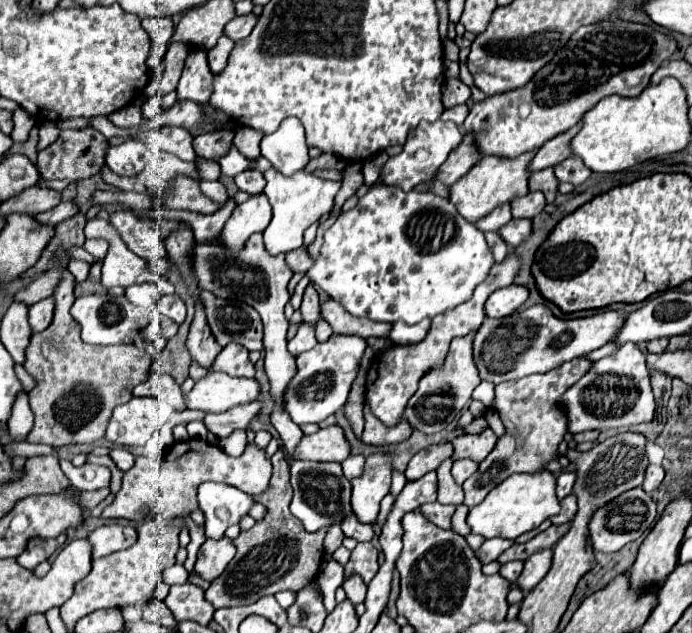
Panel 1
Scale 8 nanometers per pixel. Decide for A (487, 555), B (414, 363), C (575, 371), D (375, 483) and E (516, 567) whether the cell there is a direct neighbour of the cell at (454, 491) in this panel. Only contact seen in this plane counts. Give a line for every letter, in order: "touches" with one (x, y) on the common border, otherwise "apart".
A: apart
B: apart
C: touches (463, 493)
D: apart
E: apart

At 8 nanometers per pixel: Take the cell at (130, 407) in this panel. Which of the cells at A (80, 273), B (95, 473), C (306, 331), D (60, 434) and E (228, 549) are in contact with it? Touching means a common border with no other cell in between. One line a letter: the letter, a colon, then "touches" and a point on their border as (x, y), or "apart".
A: apart
B: apart
C: apart
D: touches (111, 416)
E: apart

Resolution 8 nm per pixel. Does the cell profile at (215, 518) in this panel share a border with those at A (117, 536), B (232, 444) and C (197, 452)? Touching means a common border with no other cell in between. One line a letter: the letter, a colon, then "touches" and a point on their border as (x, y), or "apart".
A: apart
B: apart
C: touches (219, 482)

